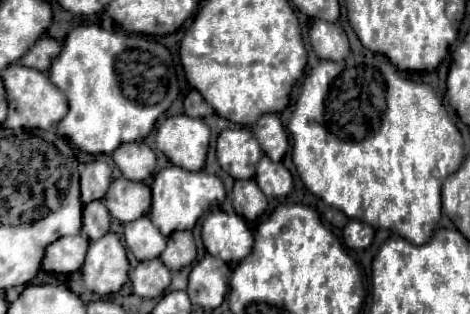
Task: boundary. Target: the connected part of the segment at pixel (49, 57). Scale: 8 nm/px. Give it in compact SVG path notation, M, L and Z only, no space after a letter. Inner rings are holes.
M43 35L23 57L21 57L21 65L25 67L33 67L37 71L49 71L53 59L61 53L61 43L55 41L49 35Z

